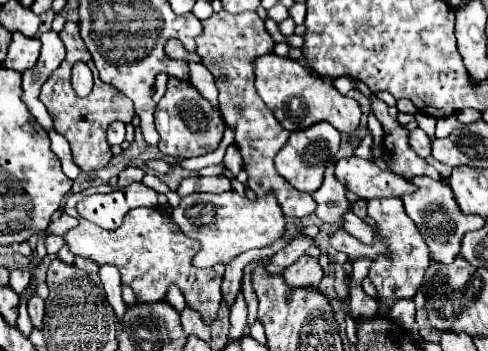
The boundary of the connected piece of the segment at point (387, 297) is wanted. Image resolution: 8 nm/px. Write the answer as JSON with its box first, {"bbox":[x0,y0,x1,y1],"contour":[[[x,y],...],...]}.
{"bbox":[368,198,430,308],"contour":[[[380,198],[368,202],[368,216],[376,220],[380,236],[386,240],[390,248],[390,256],[378,256],[378,260],[372,262],[368,278],[378,290],[378,300],[382,306],[390,308],[396,300],[402,298],[414,298],[418,292],[424,272],[430,266],[430,252],[426,248],[426,242],[422,240],[416,224],[408,218],[404,212],[404,204],[400,198]]]}

